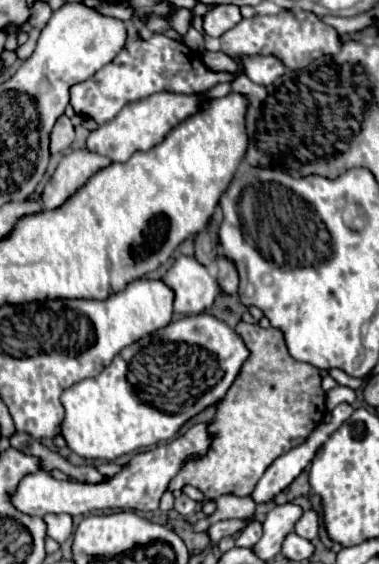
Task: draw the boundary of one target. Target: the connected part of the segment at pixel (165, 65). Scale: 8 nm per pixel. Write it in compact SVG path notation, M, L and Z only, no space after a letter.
M128 27L128 39L124 49L104 65L94 77L84 83L78 83L70 89L70 103L74 111L82 117L92 117L98 125L112 121L118 111L132 101L144 99L158 91L172 91L172 93L200 93L216 83L228 83L234 79L230 73L212 73L198 63L198 71L194 69L192 61L195 54L184 43L178 43L166 35L152 33L150 37L142 39L134 27Z

